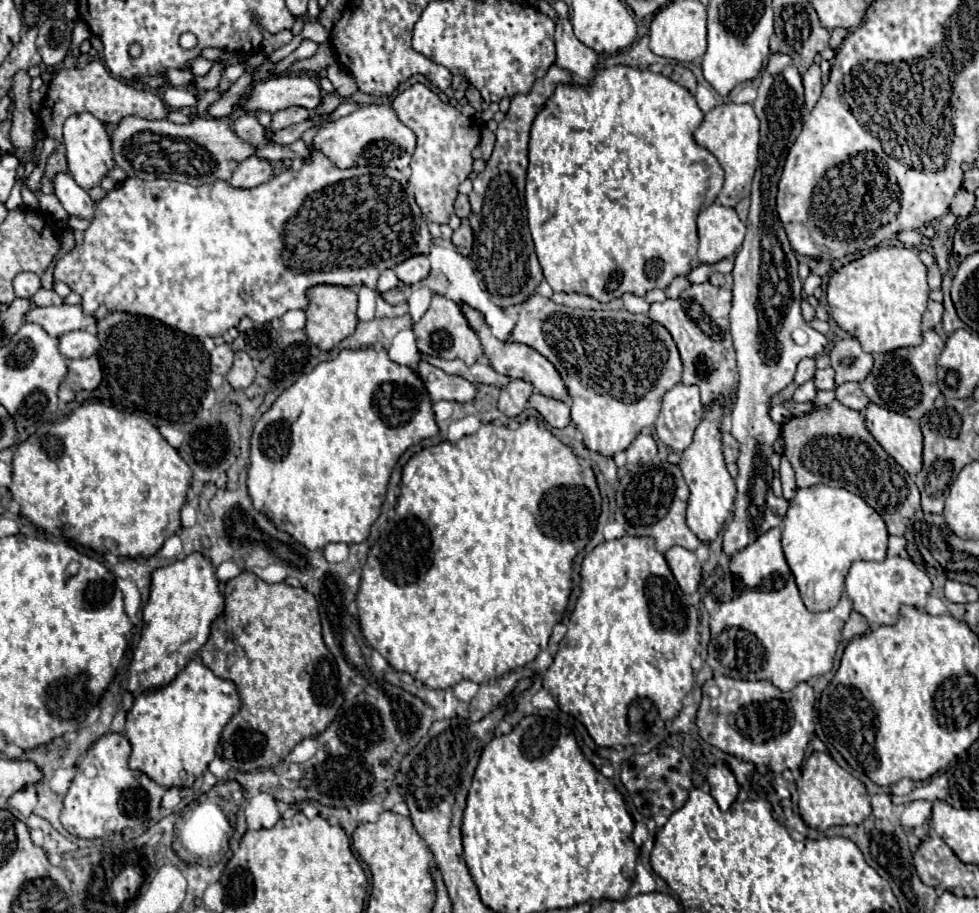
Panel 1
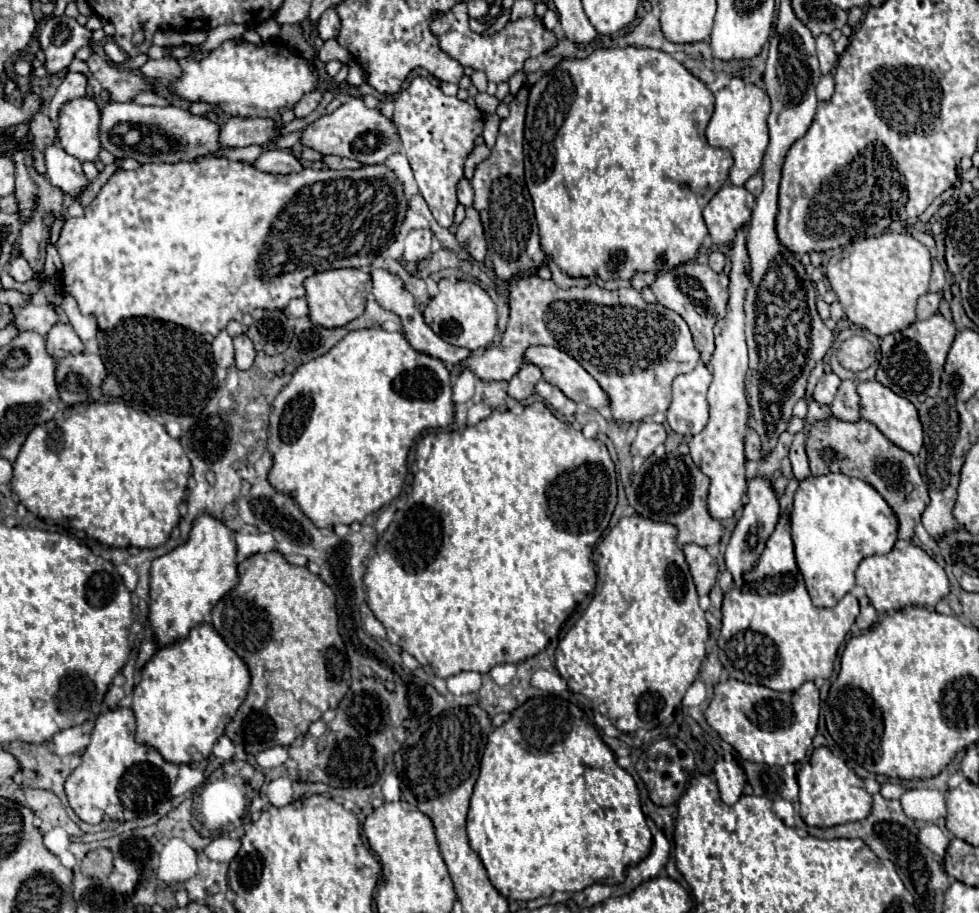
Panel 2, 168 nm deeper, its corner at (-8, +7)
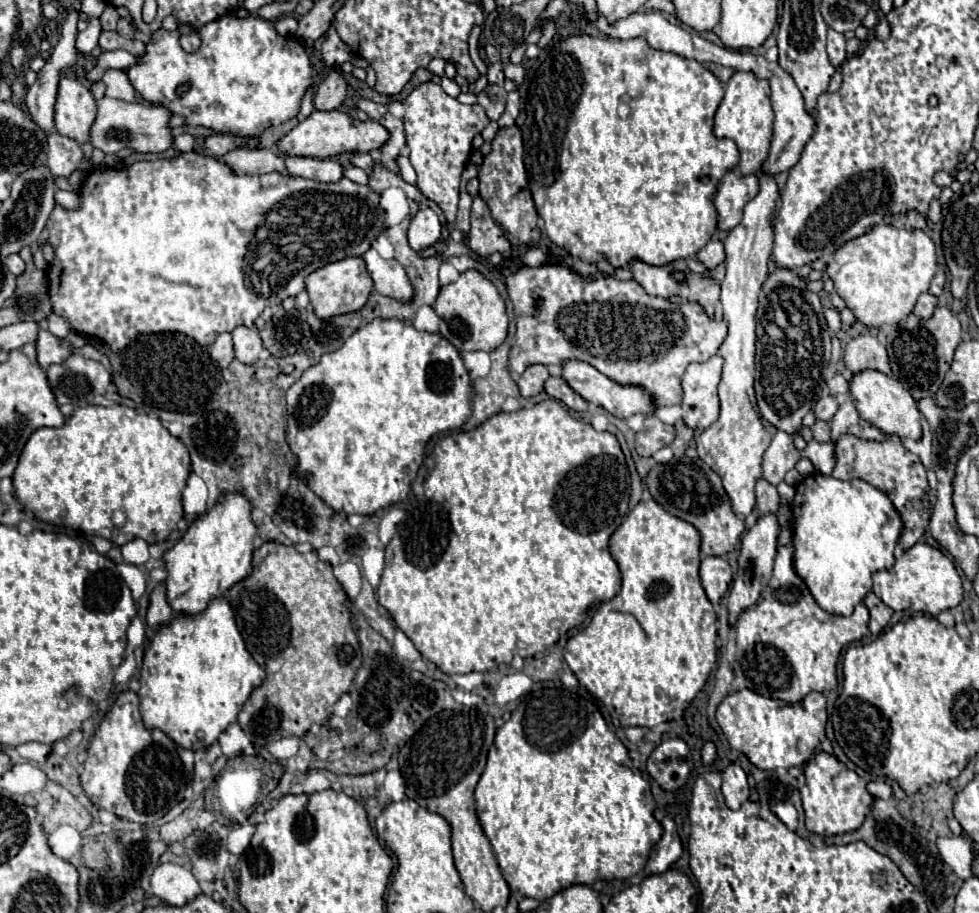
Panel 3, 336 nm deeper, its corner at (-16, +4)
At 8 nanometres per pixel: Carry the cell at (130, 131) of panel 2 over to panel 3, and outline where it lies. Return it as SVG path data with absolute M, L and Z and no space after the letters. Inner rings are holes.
M102 97L96 101L98 113L90 127L90 143L104 153L118 153L124 147L130 147L138 153L162 153L170 149L170 113L164 107L156 107L150 103L126 103L120 99Z

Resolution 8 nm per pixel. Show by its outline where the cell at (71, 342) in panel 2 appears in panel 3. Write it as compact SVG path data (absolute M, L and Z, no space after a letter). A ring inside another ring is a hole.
M40 329L40 335L36 339L36 359L40 363L40 367L50 367L54 363L64 363L64 359L72 353L72 349L58 339L56 335L52 335L50 331Z

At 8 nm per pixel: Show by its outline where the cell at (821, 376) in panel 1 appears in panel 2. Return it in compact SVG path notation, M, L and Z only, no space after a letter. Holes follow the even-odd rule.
M828 372L824 374L818 384L816 384L816 390L814 390L814 400L820 402L820 404L830 404L838 392L838 386L840 386L840 378L834 374L834 372Z

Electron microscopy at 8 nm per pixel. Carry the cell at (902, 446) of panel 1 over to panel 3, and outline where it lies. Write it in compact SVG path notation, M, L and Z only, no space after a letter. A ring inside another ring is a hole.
M866 369L860 373L854 373L850 379L850 397L858 409L858 415L878 429L882 429L886 435L896 435L900 439L914 439L918 441L922 437L922 425L920 425L920 411L912 395L904 391L902 383L880 373L874 369Z

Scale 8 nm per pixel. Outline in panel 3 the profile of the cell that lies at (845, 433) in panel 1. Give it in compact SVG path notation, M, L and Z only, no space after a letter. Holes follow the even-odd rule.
M844 435L836 443L836 467L832 471L834 479L862 479L872 487L884 491L902 519L902 535L898 547L902 551L916 545L928 529L930 507L928 507L928 479L926 469L918 455L908 451L900 439L892 437L882 443L864 441L852 435Z

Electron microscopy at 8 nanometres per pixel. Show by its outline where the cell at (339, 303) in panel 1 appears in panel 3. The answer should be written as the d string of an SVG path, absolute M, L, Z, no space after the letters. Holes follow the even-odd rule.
M362 257L340 259L336 263L328 263L328 265L320 267L320 271L314 271L312 275L308 275L308 279L306 279L306 291L310 295L310 303L314 307L314 313L320 319L330 319L334 315L358 311L368 301L368 295L372 293L372 289L374 289L374 285L364 267Z

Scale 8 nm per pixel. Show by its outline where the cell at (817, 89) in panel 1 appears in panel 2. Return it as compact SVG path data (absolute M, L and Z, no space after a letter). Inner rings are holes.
M826 34L816 38L816 52L818 52L818 60L820 60L820 72L830 74L838 62L838 56L834 52L832 40Z

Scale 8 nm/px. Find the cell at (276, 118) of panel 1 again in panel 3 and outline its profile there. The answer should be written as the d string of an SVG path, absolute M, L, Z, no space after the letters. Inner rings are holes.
M330 71L314 93L314 107L320 111L334 111L346 99L348 83L340 71Z

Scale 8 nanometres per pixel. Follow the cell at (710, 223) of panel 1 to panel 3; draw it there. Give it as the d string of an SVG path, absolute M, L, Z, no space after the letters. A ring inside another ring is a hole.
M738 167L730 169L718 187L714 205L718 211L718 229L720 231L730 231L736 227L742 219L742 209L744 205L756 197L758 193L758 177L752 175L742 175Z

